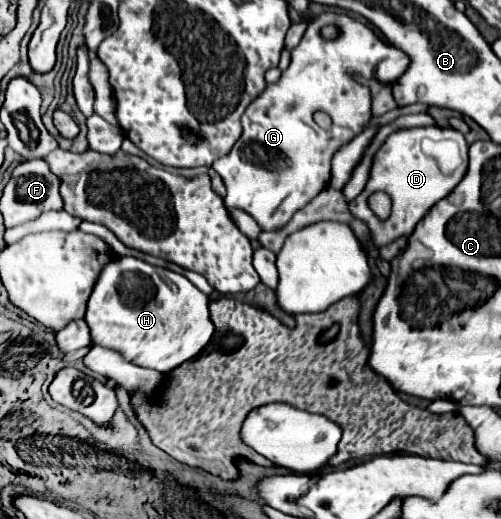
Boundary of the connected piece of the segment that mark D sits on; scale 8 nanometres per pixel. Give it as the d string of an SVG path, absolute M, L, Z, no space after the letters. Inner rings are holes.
M415 127L391 133L373 157L369 181L361 195L349 203L353 217L367 223L371 231L371 243L381 249L399 237L409 237L417 223L427 215L427 211L443 197L447 197L453 187L463 179L468 167L469 145L464 135L451 127ZM375 191L385 191L393 199L393 211L387 221L373 215L367 199Z

